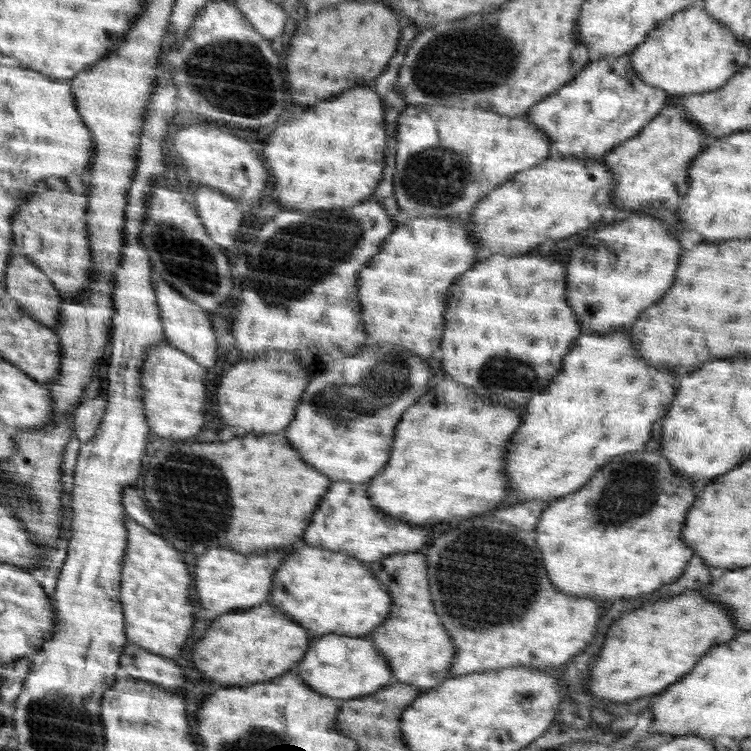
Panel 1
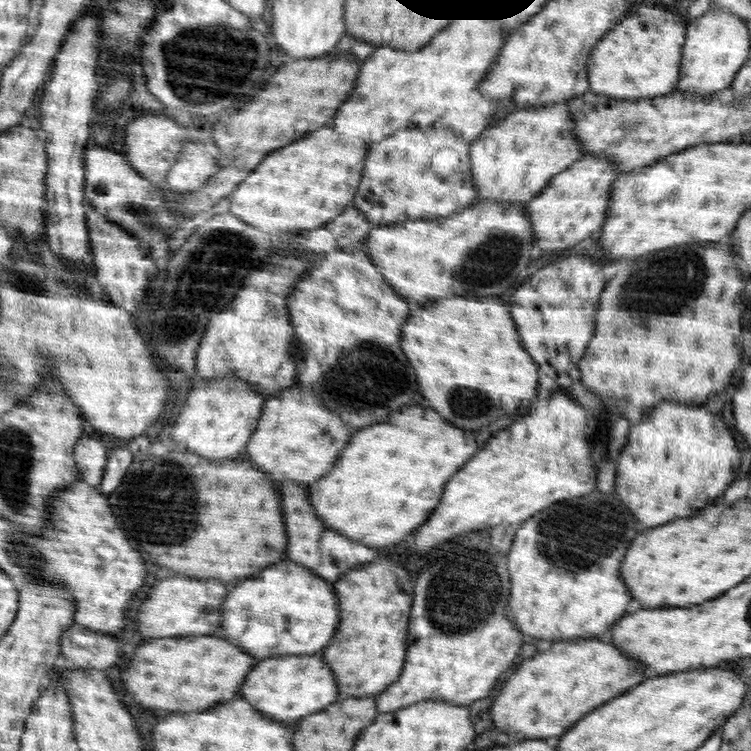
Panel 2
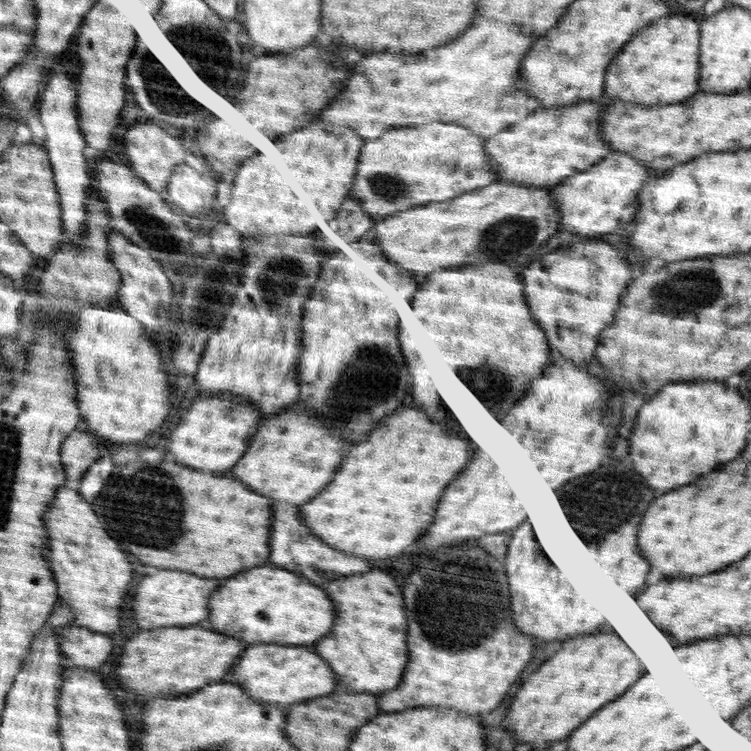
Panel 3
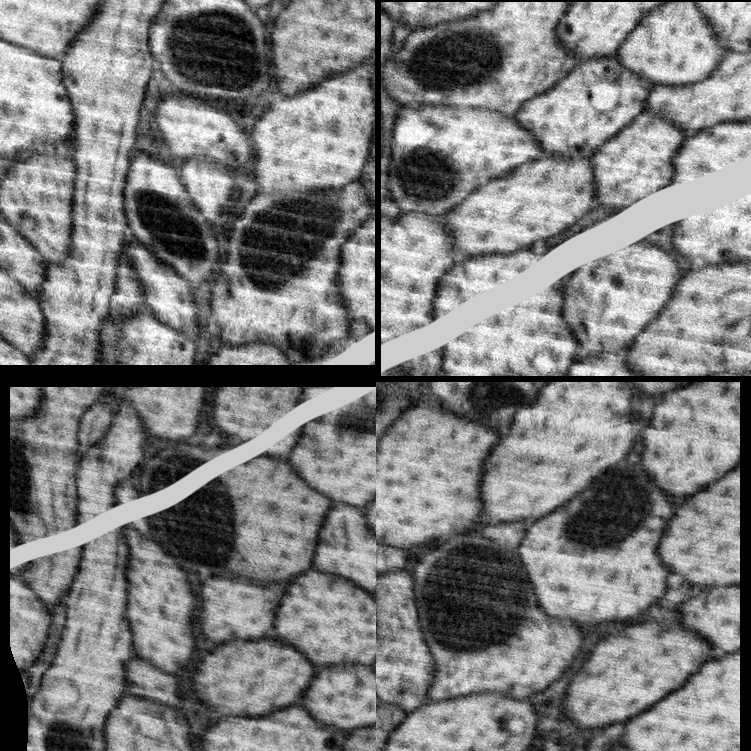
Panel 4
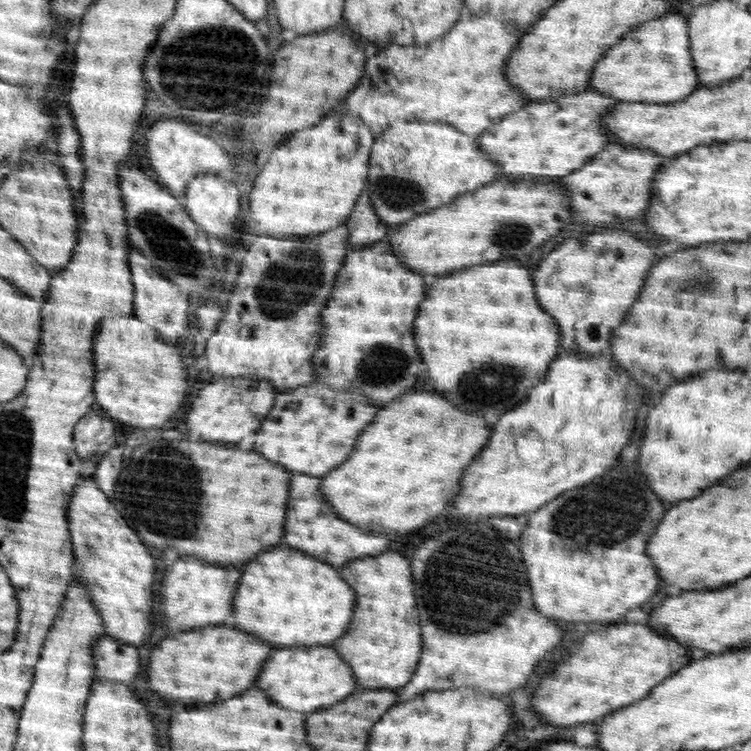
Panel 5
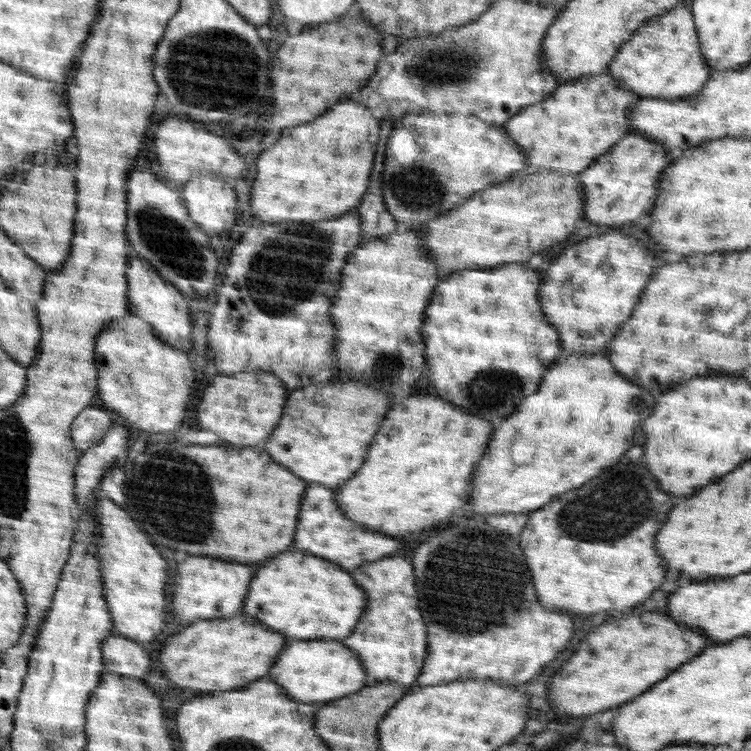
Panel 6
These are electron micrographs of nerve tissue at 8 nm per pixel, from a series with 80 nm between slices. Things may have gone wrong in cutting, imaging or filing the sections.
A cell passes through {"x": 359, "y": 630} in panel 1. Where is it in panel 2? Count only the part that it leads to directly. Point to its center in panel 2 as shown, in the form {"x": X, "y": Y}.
{"x": 285, "y": 610}

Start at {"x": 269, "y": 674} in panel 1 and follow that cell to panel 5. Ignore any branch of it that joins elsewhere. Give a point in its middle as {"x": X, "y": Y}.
{"x": 212, "y": 665}

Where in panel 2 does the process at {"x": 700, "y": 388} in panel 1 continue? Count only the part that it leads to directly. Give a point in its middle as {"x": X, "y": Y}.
{"x": 674, "y": 469}

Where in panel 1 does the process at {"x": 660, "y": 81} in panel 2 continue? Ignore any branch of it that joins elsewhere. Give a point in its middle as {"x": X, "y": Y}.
{"x": 690, "y": 54}

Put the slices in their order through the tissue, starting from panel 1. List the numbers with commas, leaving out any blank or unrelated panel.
1, 4, 6, 5, 3, 2

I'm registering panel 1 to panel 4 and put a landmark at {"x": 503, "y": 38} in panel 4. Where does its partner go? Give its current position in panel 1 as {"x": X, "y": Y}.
{"x": 502, "y": 42}

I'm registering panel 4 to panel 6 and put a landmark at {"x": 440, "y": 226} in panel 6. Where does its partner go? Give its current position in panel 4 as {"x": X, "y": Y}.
{"x": 440, "y": 218}

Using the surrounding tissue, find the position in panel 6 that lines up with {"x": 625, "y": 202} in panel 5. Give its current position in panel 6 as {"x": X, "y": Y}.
{"x": 618, "y": 210}

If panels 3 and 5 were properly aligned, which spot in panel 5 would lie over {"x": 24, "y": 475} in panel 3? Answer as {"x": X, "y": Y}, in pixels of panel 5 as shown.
{"x": 34, "y": 461}

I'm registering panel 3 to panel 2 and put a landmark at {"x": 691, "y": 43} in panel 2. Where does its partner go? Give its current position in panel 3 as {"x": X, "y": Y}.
{"x": 701, "y": 50}

